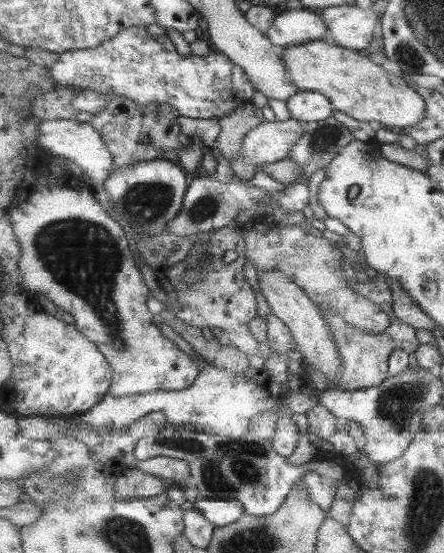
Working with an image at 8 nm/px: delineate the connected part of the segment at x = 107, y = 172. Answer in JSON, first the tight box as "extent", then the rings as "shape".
{"extent":[35,118,115,215],"shape":[[[72,118],[40,122],[38,129],[40,130],[40,136],[38,136],[35,143],[46,149],[51,156],[57,155],[75,163],[90,179],[89,185],[92,187],[96,202],[100,203],[104,210],[113,215],[110,197],[105,190],[105,182],[115,170],[115,161],[113,153],[102,134],[90,122],[80,123],[80,121],[75,121]]]}

